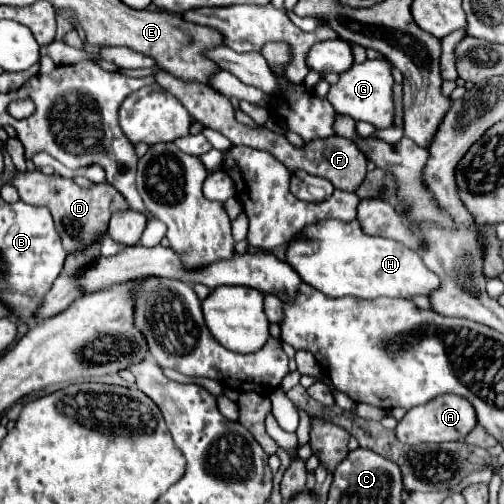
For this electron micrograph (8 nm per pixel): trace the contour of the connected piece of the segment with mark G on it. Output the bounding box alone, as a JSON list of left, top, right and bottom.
[327,60,394,128]

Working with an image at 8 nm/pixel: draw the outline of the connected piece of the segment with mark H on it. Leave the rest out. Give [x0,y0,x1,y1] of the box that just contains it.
[285,220,439,298]

